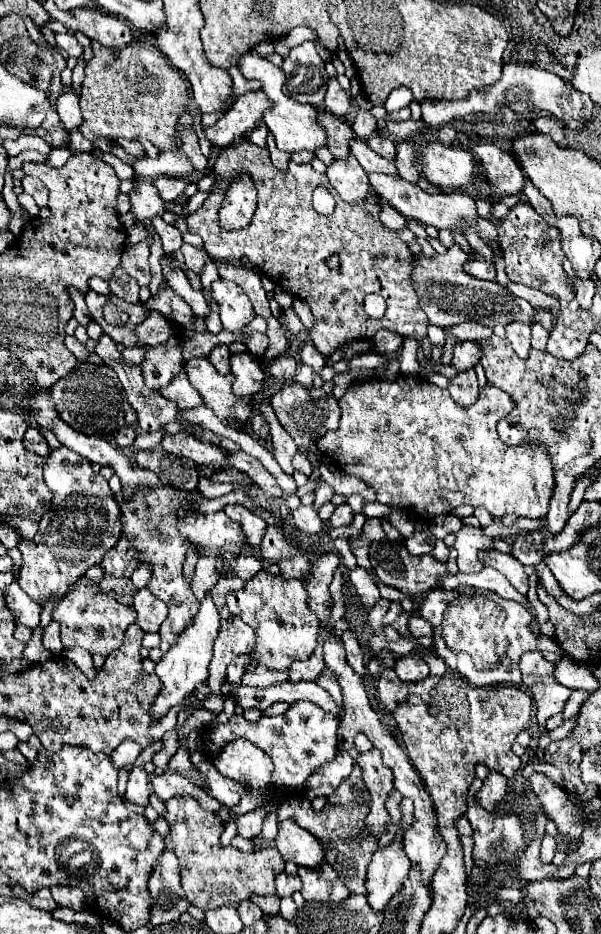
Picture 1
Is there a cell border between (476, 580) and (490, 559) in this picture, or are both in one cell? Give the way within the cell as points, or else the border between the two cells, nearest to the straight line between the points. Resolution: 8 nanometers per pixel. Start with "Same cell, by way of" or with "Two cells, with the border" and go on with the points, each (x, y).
Two cells, with the border (486, 566), (500, 571), (519, 593), (527, 596)

